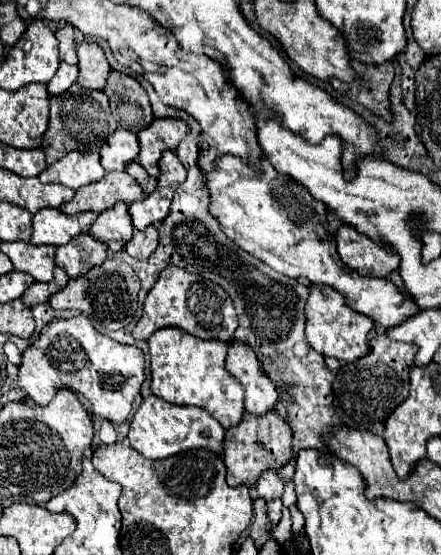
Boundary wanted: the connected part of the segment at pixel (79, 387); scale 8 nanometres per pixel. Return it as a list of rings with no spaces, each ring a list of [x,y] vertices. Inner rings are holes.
[[[86,316],[70,320],[52,320],[44,326],[40,338],[32,342],[20,364],[18,384],[36,402],[48,404],[60,388],[72,390],[84,408],[108,422],[122,424],[128,420],[132,402],[144,382],[144,354],[136,346],[120,344],[96,332]]]

